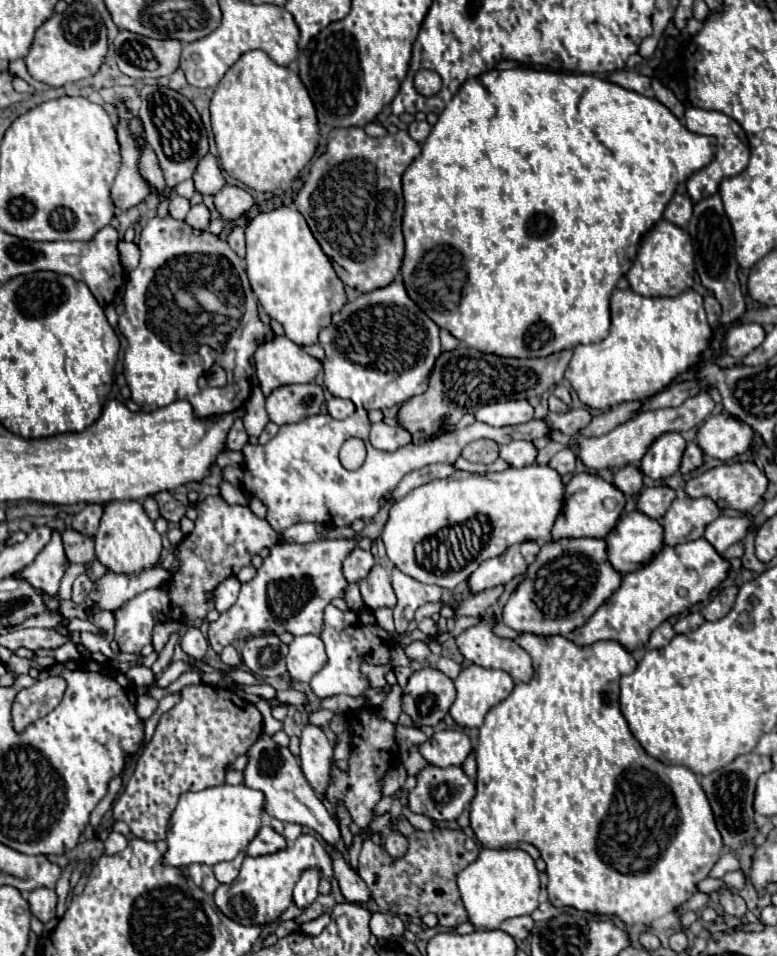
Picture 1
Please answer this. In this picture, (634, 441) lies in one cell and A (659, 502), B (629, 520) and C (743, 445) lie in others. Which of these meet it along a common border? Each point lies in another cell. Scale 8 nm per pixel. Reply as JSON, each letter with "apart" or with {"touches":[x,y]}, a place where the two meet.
{"A":"apart","B":"apart","C":{"touches":[705,420]}}

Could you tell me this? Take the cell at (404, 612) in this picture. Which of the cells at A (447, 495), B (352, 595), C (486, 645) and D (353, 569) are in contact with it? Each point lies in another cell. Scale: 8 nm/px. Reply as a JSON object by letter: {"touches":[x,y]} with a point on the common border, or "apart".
{"A":{"touches":[417,579]},"B":"apart","C":"apart","D":"apart"}

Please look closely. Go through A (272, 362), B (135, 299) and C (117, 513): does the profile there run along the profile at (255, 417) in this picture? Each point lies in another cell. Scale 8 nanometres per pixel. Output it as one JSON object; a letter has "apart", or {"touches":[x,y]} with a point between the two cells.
{"A":{"touches":[261,389]},"B":{"touches":[246,398]},"C":"apart"}

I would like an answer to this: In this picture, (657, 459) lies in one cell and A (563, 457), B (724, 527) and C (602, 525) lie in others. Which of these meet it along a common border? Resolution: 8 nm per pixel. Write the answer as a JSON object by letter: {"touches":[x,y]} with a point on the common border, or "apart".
{"A":"apart","B":"apart","C":"apart"}

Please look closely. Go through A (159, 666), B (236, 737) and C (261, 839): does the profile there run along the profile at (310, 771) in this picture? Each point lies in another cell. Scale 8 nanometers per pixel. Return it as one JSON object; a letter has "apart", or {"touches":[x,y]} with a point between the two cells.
{"A":"apart","B":"apart","C":"apart"}

